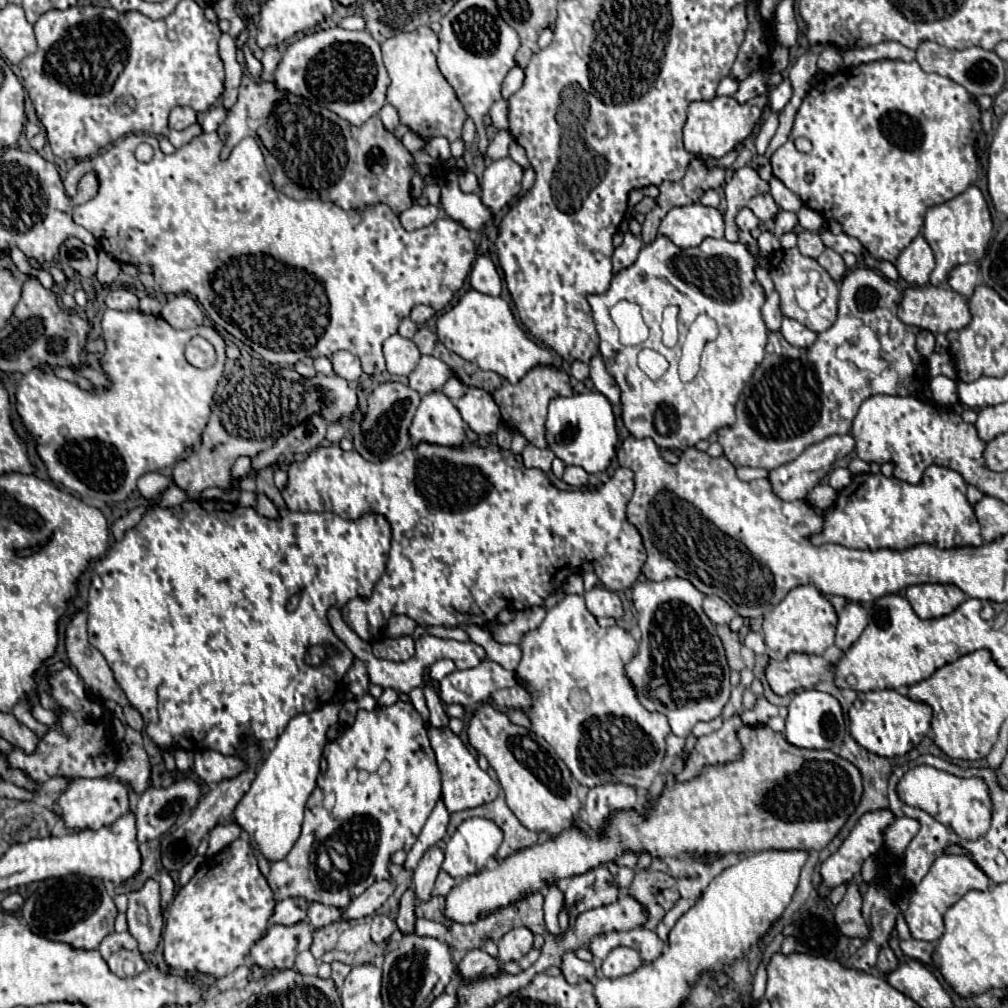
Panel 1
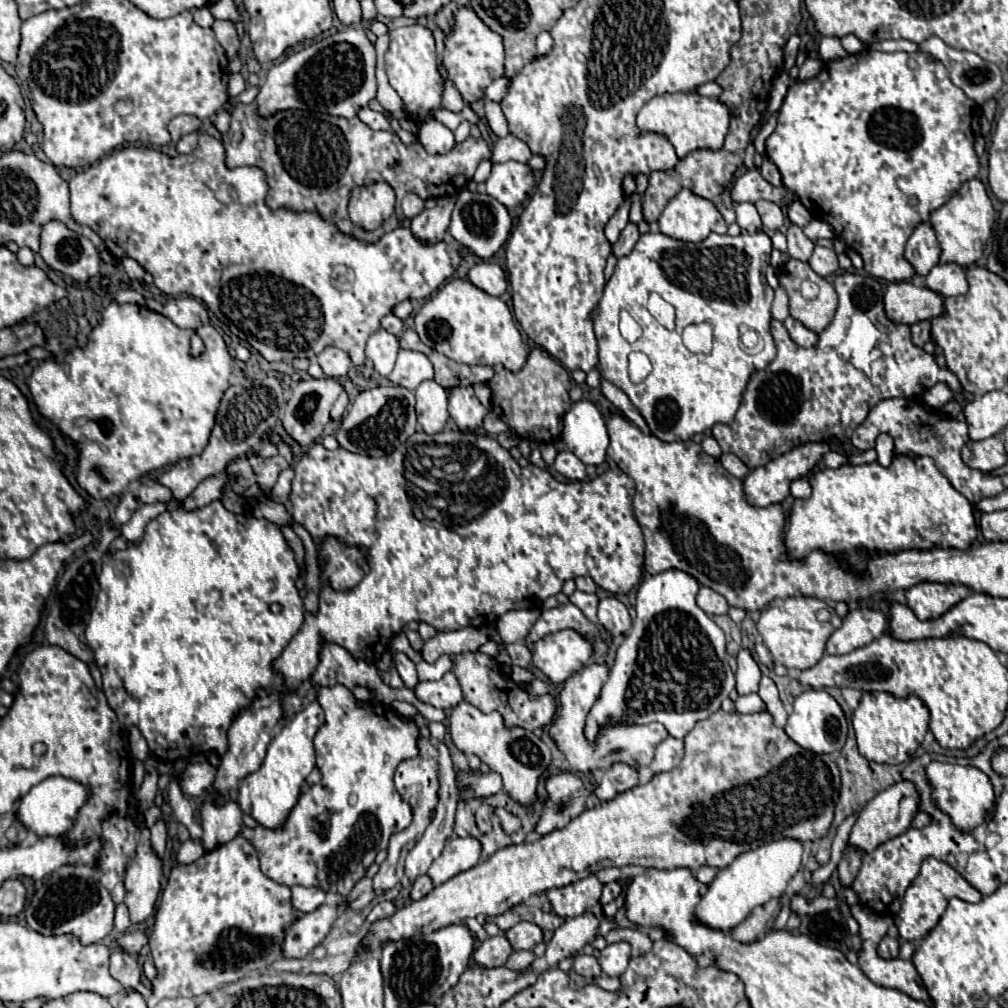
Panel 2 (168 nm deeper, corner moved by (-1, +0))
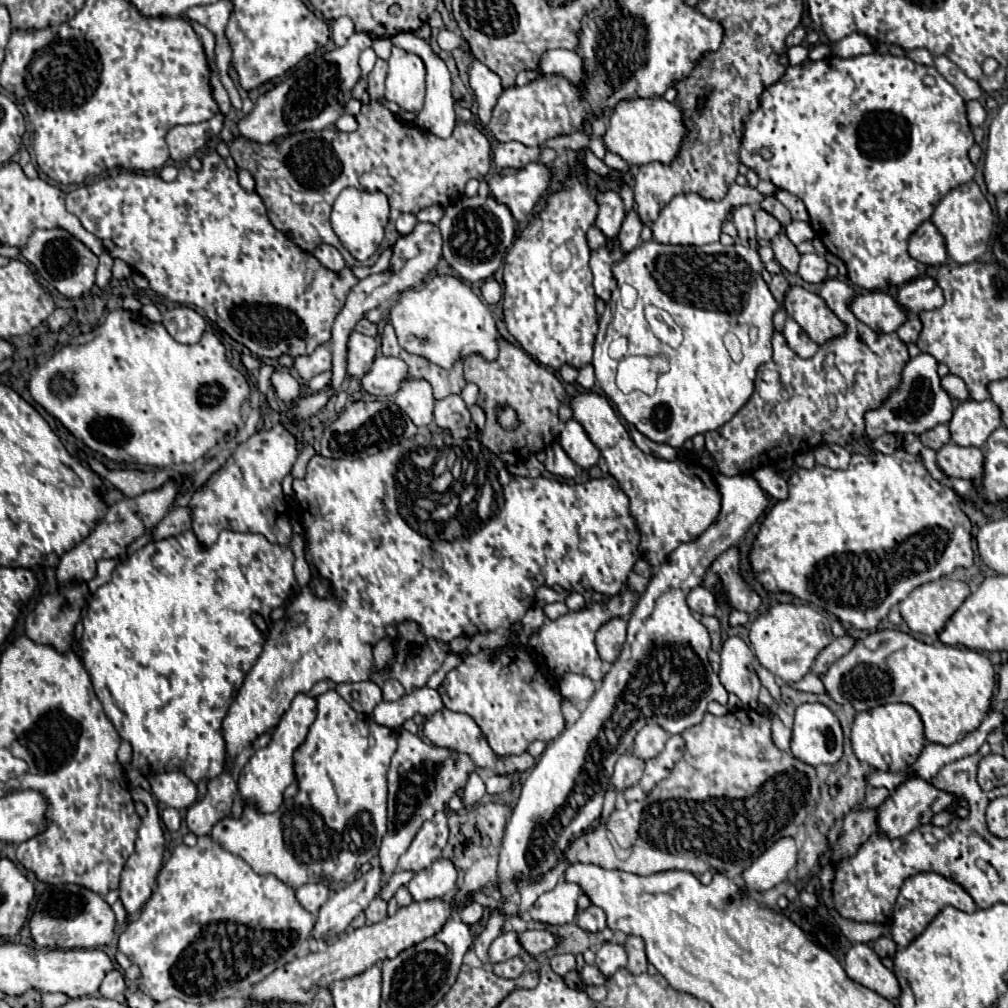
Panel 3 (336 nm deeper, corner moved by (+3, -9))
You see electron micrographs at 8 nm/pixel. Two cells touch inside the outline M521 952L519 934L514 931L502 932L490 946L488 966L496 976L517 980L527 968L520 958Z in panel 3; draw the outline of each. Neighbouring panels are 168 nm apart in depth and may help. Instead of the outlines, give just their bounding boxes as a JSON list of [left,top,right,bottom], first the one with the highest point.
[[488,931,523,966],[490,957,527,980]]

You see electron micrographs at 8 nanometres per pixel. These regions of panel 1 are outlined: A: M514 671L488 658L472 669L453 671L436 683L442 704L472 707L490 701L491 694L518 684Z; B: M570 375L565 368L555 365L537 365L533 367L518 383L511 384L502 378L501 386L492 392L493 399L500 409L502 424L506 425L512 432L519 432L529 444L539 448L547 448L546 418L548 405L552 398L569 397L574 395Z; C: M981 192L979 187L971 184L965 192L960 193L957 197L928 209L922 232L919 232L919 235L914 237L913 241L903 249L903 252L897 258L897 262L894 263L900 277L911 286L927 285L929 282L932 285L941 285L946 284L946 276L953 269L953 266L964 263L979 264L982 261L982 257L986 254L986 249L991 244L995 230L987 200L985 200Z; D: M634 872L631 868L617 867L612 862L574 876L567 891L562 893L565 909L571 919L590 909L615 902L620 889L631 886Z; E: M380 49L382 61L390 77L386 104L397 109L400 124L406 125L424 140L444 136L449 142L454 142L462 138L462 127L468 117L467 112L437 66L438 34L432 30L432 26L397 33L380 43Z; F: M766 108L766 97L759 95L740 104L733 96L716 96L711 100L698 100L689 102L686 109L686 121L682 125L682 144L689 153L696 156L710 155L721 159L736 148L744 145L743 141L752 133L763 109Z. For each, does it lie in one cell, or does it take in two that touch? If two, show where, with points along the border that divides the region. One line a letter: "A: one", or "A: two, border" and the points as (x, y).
A: one
B: one
C: two, border (922, 232), (922, 236), (933, 253), (935, 262), (929, 276), (930, 281)
D: two, border (607, 864), (606, 866), (613, 879), (613, 883), (619, 890)
E: one
F: one

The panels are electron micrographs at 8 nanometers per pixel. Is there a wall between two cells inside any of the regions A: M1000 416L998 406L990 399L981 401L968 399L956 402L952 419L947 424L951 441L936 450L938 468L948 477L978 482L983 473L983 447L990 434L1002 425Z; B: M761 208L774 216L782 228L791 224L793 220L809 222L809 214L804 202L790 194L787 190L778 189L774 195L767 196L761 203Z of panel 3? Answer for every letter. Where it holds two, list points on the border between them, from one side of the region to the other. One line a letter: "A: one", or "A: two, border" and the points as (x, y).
A: two, border (950, 441), (962, 446), (975, 446), (982, 449)
B: two, border (774, 195), (785, 205), (793, 219)

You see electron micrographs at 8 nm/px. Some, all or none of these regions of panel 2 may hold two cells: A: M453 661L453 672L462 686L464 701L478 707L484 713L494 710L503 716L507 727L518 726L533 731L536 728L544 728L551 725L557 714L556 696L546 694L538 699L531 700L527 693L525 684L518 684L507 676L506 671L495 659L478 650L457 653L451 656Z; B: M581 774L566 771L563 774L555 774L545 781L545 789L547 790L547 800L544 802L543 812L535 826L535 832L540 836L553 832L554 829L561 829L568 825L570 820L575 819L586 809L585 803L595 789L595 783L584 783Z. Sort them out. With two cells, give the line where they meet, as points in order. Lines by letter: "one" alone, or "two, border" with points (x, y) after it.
A: one
B: one

